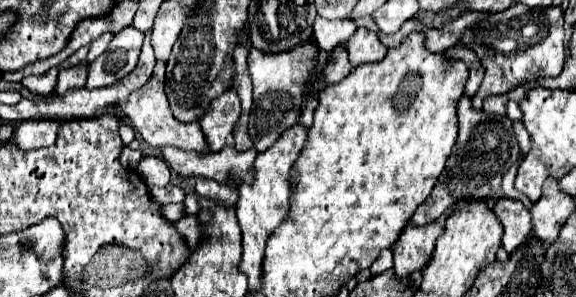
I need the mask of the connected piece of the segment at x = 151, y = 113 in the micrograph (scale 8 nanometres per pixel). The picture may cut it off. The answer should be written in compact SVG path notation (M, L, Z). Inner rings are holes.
M156 62L156 68L154 68L154 74L152 78L148 80L148 84L144 86L140 98L128 98L128 102L122 102L118 104L118 110L130 118L134 130L140 132L142 140L146 144L150 144L152 148L164 148L164 146L176 146L180 150L192 150L192 152L210 152L208 150L208 144L206 144L206 138L200 130L200 124L198 122L192 122L192 124L184 124L184 122L178 122L174 116L172 116L172 110L168 106L168 98L164 94L164 62Z

